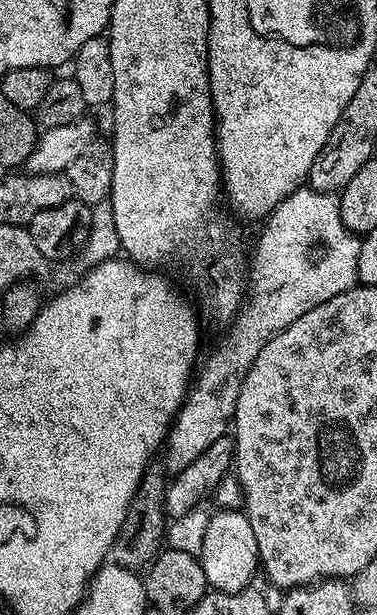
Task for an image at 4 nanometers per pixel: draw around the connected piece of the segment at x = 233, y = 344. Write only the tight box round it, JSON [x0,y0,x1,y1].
[162,185,360,476]

